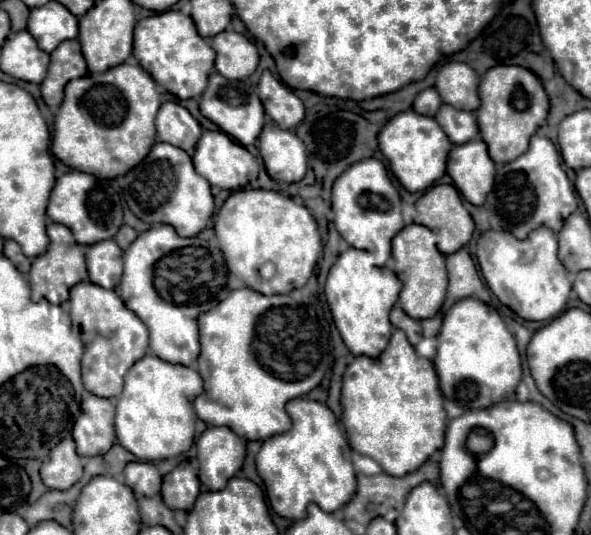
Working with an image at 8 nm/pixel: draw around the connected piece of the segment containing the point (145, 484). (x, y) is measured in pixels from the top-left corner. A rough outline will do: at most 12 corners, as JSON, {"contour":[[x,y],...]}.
{"contour":[[133,461],[125,483],[137,497],[161,491],[161,473],[153,463]]}

